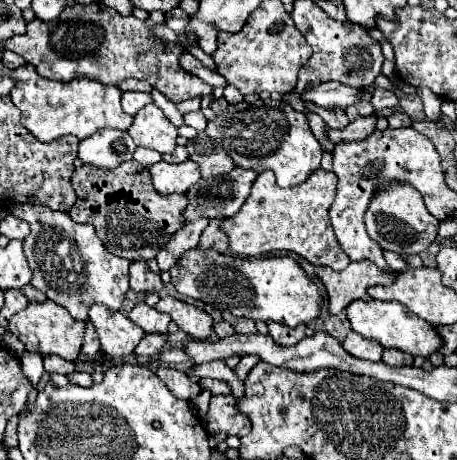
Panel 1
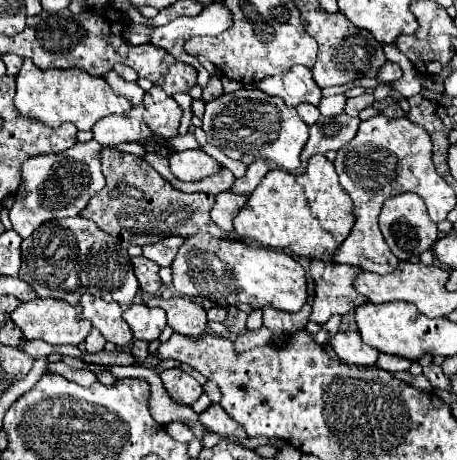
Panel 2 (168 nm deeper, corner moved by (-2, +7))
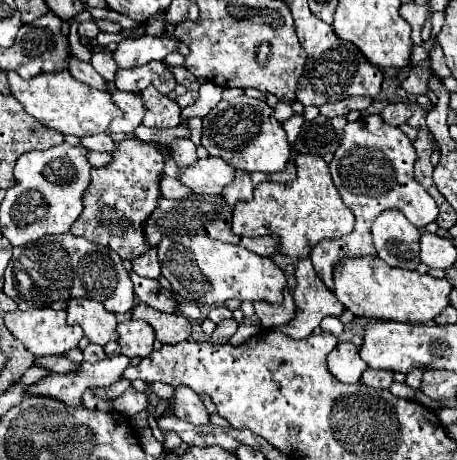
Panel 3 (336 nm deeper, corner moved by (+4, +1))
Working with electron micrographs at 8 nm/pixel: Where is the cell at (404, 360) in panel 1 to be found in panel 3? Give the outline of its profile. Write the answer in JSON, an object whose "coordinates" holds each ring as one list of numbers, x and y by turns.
{"coordinates":[[366,369,360,377,360,383,368,385,368,387,380,387,380,389,388,389,390,383,392,383,392,373,390,371,372,371,372,369]]}

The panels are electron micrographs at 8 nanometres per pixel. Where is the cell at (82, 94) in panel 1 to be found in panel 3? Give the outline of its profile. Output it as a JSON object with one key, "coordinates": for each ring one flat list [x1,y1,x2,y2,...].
{"coordinates":[[8,71,8,83,12,89,12,95,24,105,26,113,38,119,42,125,60,131,62,135,98,135,108,131,108,125,116,115,120,115,120,109,112,103,110,93,98,91,90,85,84,85,68,75,68,71,56,71,56,73,42,73,32,79,22,79,18,73]]}

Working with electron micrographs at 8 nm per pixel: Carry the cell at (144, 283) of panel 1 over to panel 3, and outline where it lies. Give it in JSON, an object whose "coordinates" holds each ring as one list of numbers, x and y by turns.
{"coordinates":[[130,273,130,279,134,283,134,293,140,297,142,303,150,305,152,309,164,311,164,313,174,313,178,299,172,291,164,289,156,279,146,279,136,273]]}

